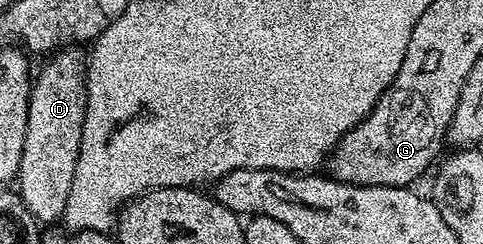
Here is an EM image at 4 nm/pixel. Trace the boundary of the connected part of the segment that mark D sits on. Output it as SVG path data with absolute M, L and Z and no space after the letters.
M74 49L54 51L44 61L45 68L36 72L35 82L29 89L27 109L27 137L23 137L23 161L19 161L16 190L38 224L56 224L67 209L67 197L75 181L75 161L79 161L79 145L85 120L85 68L86 60Z

